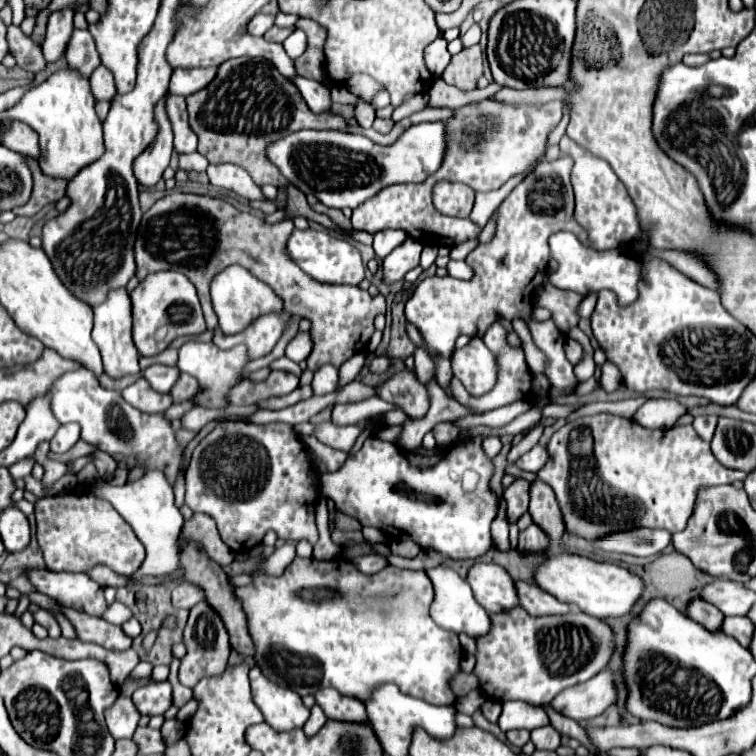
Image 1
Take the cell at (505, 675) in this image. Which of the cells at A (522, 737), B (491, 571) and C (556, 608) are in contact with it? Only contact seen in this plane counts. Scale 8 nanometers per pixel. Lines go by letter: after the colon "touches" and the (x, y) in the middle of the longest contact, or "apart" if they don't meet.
A: apart
B: touches (505, 611)
C: touches (542, 615)

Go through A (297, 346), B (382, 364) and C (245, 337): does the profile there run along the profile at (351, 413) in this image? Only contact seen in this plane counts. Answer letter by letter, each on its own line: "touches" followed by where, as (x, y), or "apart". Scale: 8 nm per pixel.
A: apart
B: apart
C: apart

